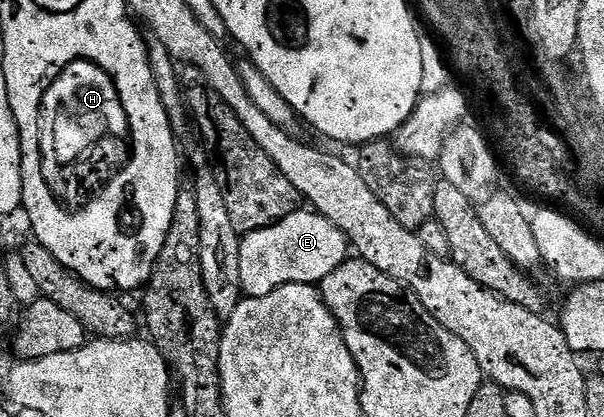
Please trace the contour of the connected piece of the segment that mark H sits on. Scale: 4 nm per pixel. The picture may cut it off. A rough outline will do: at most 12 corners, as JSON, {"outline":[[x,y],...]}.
{"outline":[[62,61],[34,131],[50,201],[130,169],[130,109],[102,61]]}

